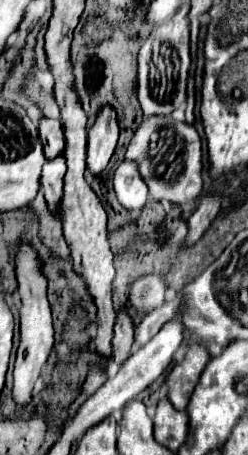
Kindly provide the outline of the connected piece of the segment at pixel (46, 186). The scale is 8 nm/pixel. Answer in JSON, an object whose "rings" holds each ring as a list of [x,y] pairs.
{"rings":[[[65,157],[47,161],[43,165],[41,175],[41,189],[45,195],[45,201],[49,205],[49,211],[55,219],[59,219],[59,203],[63,195],[63,177],[65,177]]]}

